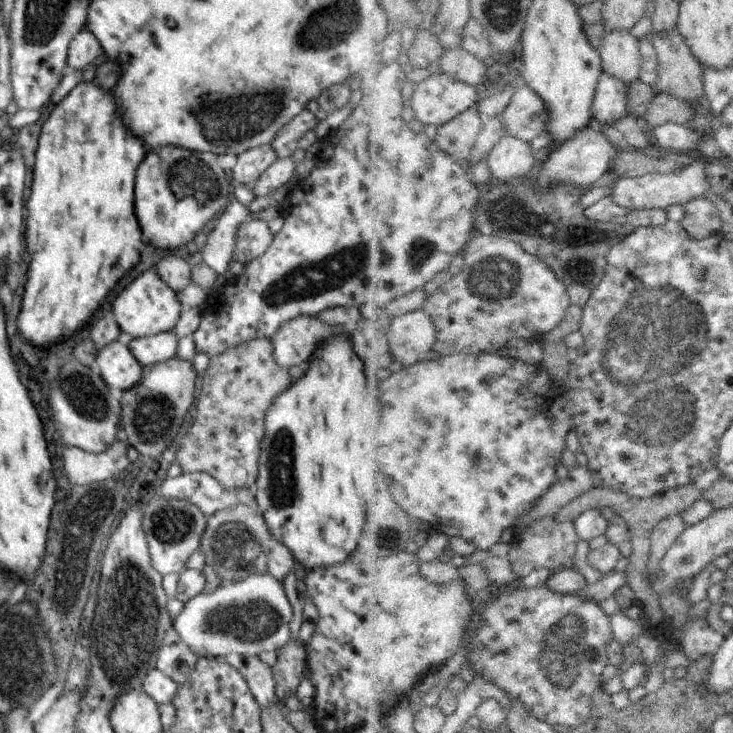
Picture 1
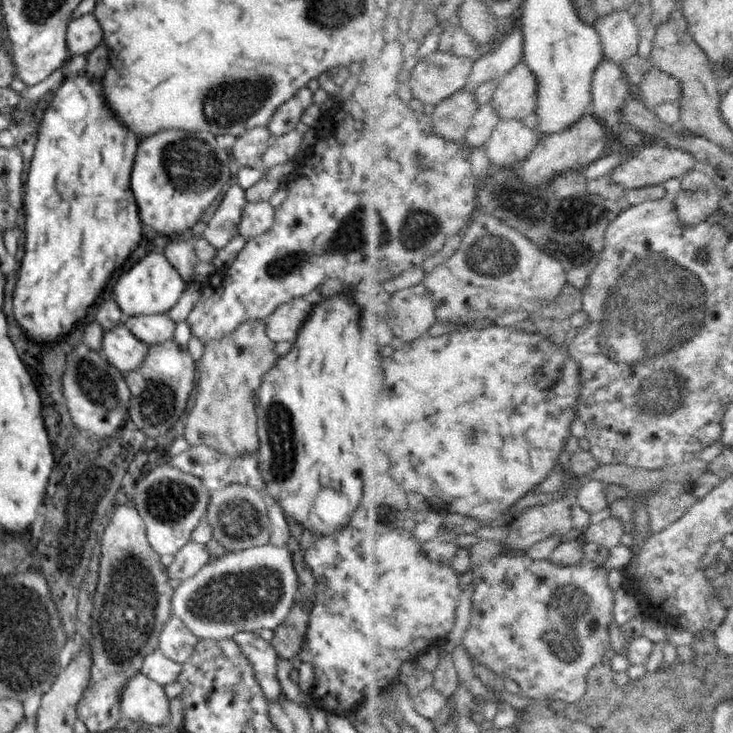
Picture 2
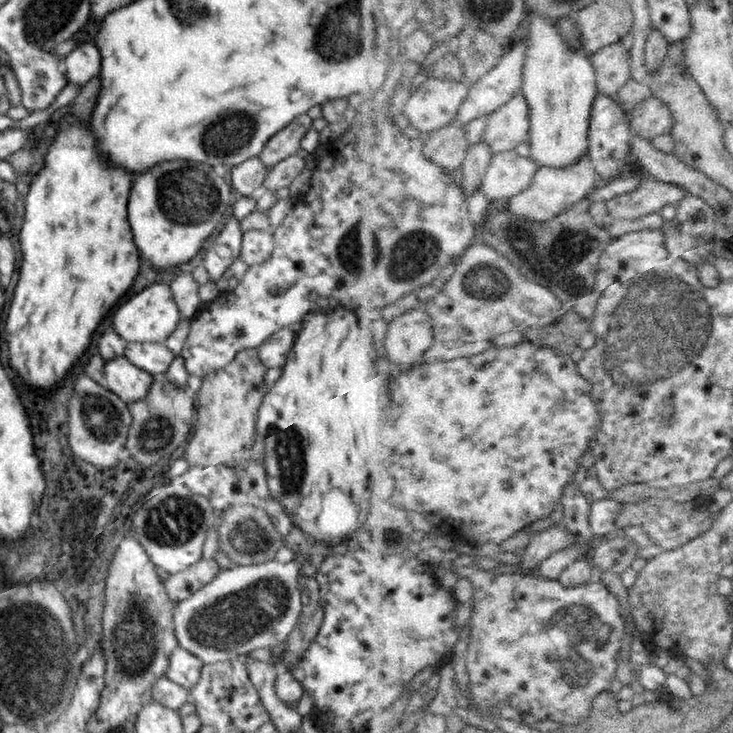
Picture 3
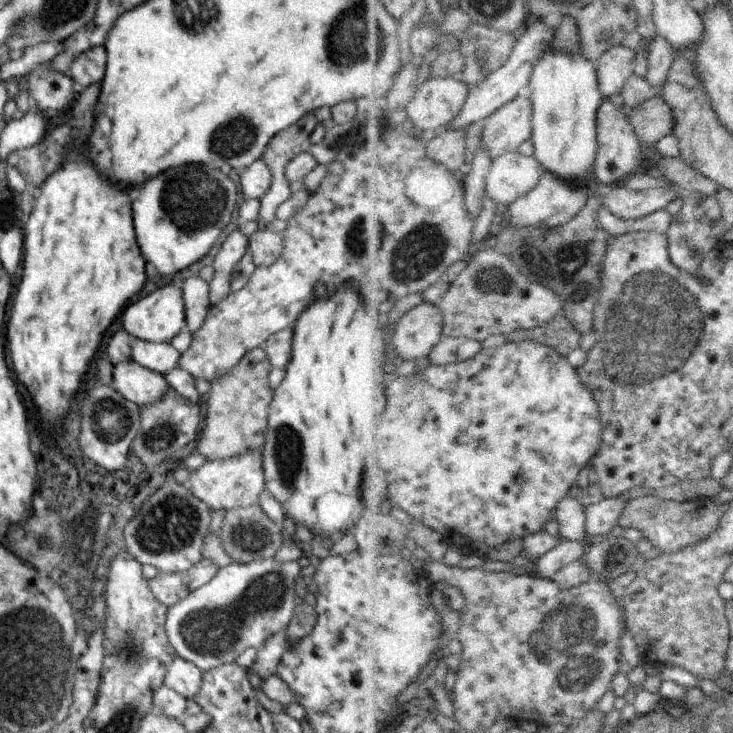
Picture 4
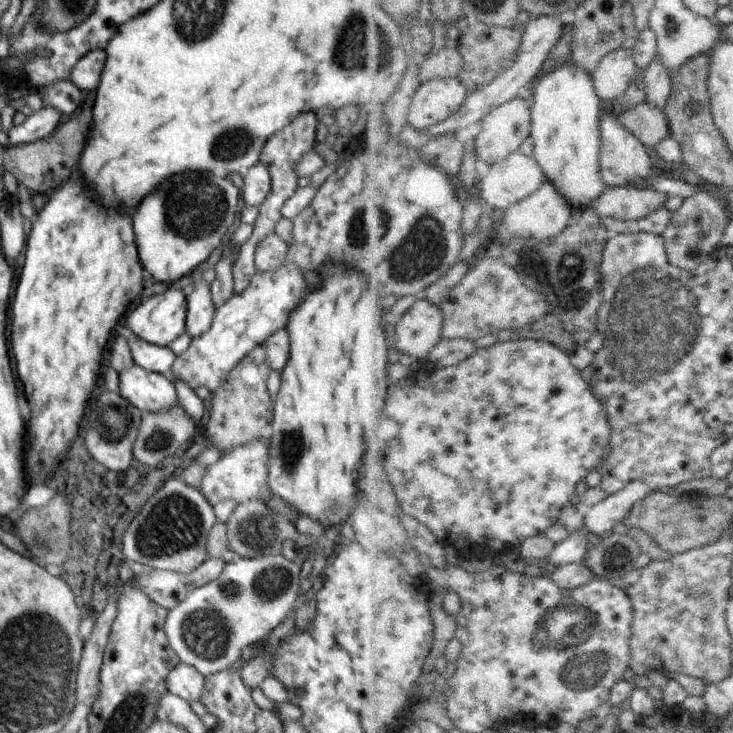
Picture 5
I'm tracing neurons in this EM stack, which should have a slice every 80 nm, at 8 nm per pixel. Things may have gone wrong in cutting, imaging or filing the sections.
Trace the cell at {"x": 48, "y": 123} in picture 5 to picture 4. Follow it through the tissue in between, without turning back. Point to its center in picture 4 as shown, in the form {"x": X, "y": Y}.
{"x": 21, "y": 134}

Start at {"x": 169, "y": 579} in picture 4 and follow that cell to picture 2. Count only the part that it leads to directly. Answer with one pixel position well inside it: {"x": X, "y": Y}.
{"x": 187, "y": 562}

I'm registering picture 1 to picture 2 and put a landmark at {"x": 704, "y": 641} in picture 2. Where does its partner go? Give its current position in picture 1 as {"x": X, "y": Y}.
{"x": 704, "y": 666}

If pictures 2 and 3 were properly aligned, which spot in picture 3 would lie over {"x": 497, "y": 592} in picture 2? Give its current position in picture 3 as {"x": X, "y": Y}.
{"x": 502, "y": 613}

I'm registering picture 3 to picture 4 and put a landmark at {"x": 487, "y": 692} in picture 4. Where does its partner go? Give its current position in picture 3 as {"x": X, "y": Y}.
{"x": 492, "y": 689}

